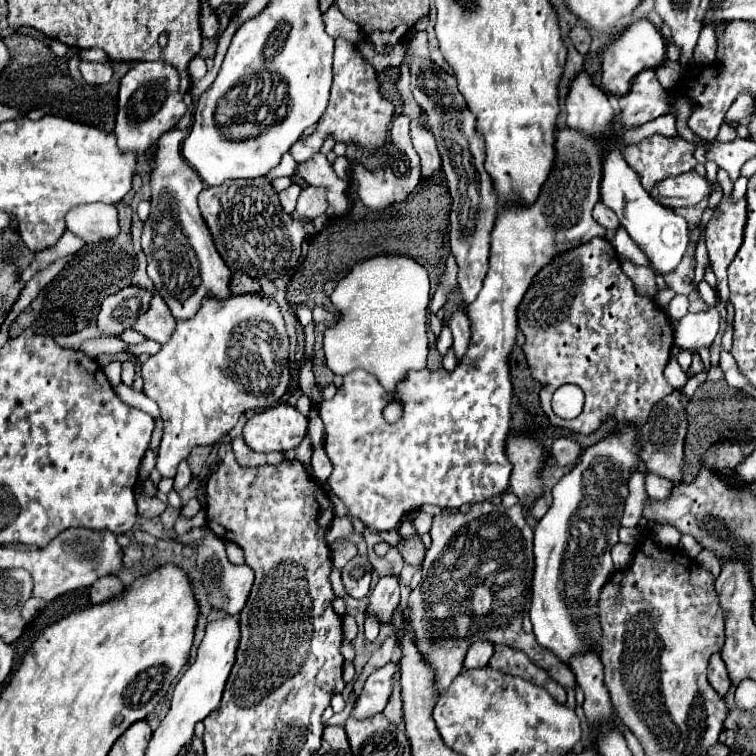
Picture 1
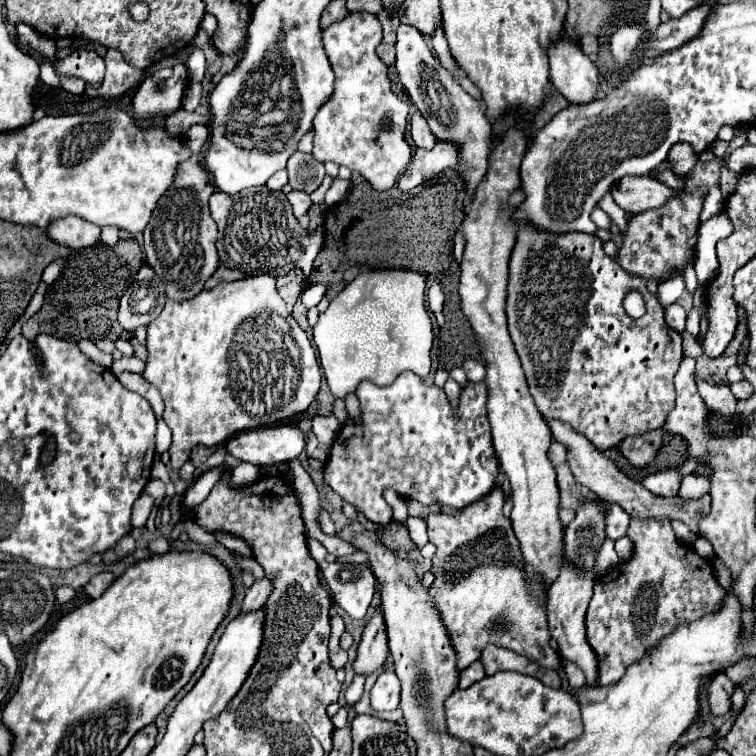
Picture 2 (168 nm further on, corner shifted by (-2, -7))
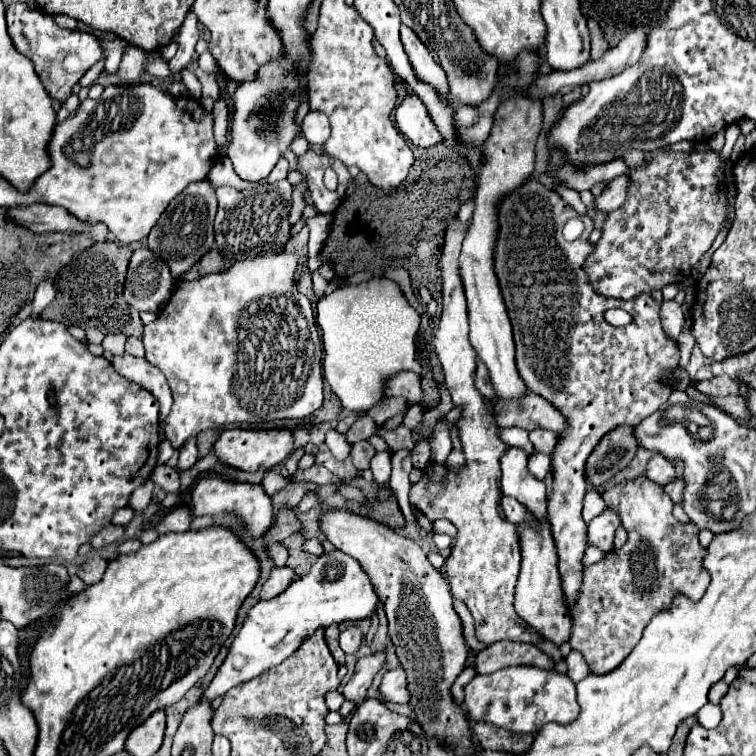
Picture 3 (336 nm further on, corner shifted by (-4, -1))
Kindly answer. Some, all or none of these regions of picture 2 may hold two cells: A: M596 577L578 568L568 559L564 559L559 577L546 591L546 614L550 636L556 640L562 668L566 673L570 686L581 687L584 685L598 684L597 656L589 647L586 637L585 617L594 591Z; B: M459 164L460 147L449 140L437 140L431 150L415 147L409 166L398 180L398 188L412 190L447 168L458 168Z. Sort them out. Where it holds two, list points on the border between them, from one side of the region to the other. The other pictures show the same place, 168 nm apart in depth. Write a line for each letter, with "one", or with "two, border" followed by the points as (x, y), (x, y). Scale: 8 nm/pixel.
A: two, border (562, 659), (569, 659), (582, 671), (586, 684)
B: one

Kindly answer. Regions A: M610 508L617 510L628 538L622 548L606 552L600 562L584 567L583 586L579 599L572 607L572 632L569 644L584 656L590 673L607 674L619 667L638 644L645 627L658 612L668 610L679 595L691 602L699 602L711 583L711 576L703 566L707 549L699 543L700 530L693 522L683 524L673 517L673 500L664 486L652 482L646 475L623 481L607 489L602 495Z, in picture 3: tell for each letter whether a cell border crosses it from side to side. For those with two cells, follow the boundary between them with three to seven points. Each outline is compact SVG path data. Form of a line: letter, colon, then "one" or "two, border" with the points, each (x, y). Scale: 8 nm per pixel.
A: one

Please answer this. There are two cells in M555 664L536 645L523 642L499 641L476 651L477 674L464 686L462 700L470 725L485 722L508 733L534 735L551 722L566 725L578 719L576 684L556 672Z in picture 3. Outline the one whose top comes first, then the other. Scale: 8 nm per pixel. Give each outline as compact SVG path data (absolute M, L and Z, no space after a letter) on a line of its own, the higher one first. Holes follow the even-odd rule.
M499 641L476 651L474 667L477 674L489 675L511 666L528 665L543 670L555 669L556 662L534 644Z
M511 666L489 675L476 674L464 686L462 705L470 725L485 722L508 733L534 735L551 722L566 725L578 719L580 704L576 700L575 685L569 676L554 669Z

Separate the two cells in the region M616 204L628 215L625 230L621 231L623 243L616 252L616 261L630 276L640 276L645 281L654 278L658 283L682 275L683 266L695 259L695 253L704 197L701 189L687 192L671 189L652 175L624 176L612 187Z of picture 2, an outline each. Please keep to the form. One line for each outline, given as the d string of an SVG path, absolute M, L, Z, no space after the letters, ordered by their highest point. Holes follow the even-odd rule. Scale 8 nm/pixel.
M652 175L624 176L624 179L619 180L619 183L615 183L612 187L612 196L616 204L627 215L659 208L675 193L674 189L669 188L662 182L658 182Z
M701 189L675 191L659 208L628 215L625 230L620 233L624 245L617 249L615 260L630 276L640 276L645 281L654 278L663 283L681 276L683 266L695 259L704 194Z

